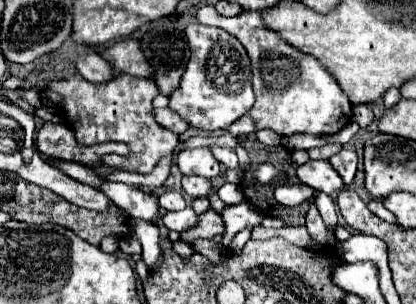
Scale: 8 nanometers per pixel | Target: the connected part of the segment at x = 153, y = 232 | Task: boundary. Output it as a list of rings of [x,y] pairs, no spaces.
[[[131,220],[131,236],[141,242],[143,246],[143,260],[153,270],[159,264],[161,250],[159,250],[159,228],[147,220]]]

